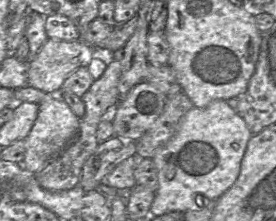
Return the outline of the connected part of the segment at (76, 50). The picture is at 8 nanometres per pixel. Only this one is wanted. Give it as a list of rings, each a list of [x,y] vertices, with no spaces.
[[[48,38],[29,64],[27,86],[58,95],[69,75],[85,63],[87,56],[94,55],[95,50],[81,40]]]

